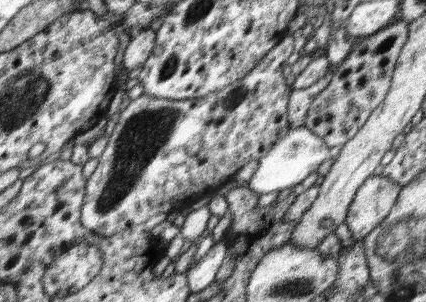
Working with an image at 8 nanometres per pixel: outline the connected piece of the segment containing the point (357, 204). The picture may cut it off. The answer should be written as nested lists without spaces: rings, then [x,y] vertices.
[[[387,176],[367,178],[350,203],[345,223],[354,240],[362,240],[372,229],[382,225],[398,198],[401,187]]]

